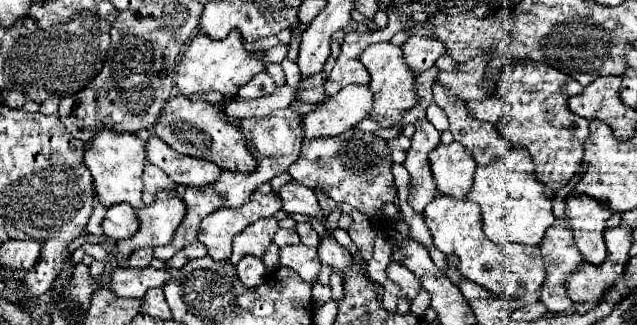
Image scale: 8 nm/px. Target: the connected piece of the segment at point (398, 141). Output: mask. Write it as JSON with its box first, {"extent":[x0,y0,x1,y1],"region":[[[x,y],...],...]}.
{"extent":[387,134,409,164],"region":[[[399,134],[397,138],[387,140],[387,144],[389,144],[389,148],[391,148],[391,158],[393,158],[393,162],[403,164],[405,154],[407,154],[407,150],[409,150],[409,138],[403,136],[403,134]]]}

